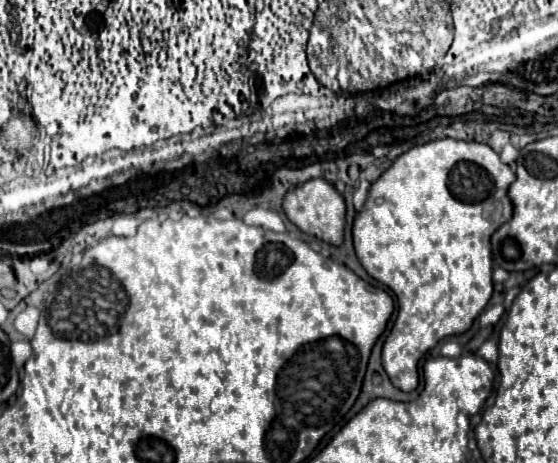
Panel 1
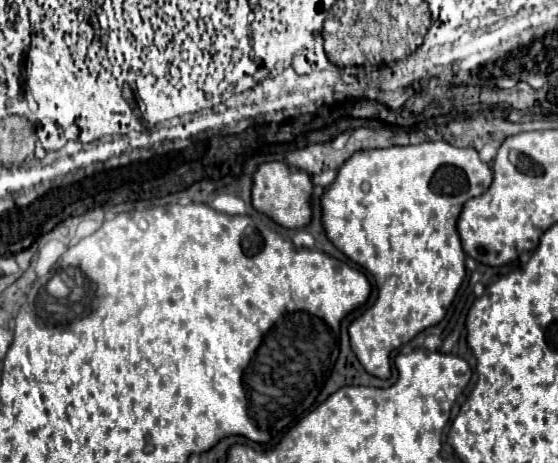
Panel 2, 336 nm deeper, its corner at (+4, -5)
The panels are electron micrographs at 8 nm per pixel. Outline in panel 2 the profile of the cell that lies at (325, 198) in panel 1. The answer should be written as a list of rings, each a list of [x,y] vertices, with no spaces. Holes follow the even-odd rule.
[[[265,162],[253,174],[251,204],[255,210],[267,214],[279,226],[297,230],[305,228],[311,222],[311,206],[309,206],[311,192],[313,192],[313,182],[307,172],[289,168],[285,166],[285,162]]]

